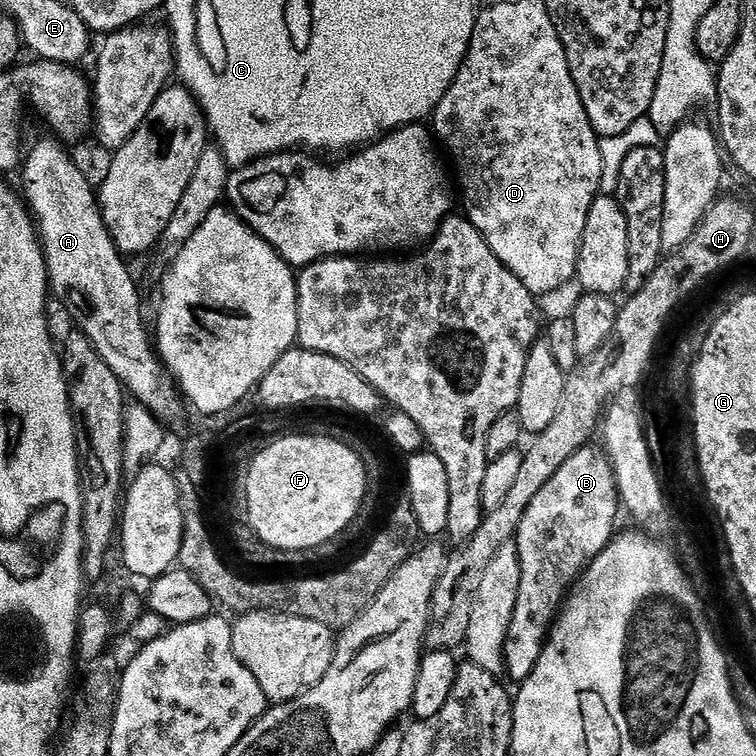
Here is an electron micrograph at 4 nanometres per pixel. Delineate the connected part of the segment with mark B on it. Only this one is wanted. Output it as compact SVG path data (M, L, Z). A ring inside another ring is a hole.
M587 445L568 458L539 494L534 496L524 512L514 539L520 556L520 581L524 583L524 602L546 600L546 596L554 594L548 590L556 590L558 570L568 570L568 566L570 570L574 570L586 556L595 560L615 535L620 488L609 459L602 454L598 456L593 448Z

